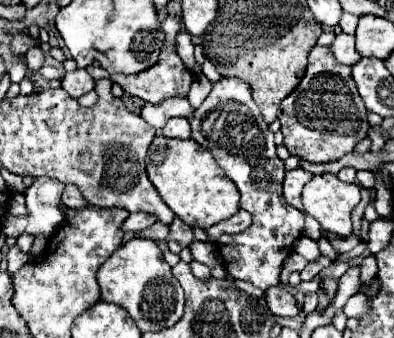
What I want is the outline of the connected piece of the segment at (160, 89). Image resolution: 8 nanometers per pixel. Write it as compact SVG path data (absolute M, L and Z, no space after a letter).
M166 18L162 22L162 32L164 32L164 50L160 52L160 60L144 70L144 72L138 72L138 74L132 74L132 76L112 76L110 80L120 84L124 88L124 92L132 94L132 96L138 96L142 98L144 102L160 102L160 100L166 100L166 98L172 98L172 96L188 96L188 88L192 84L192 74L190 70L184 66L184 62L180 60L178 52L176 52L176 34L178 34L178 20L176 18Z

